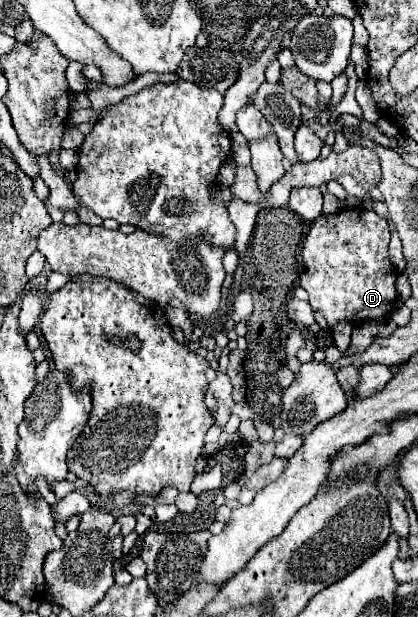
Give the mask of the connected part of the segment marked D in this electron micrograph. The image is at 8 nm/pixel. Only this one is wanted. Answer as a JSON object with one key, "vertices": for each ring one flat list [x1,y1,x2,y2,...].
{"vertices":[[349,208,335,214,321,214,313,224,303,244,303,270,299,274,301,288,309,294,313,312,319,312,327,320,327,330,333,330,339,322,373,322,379,324,397,304,397,272,389,260,389,228,387,220,373,210]]}

